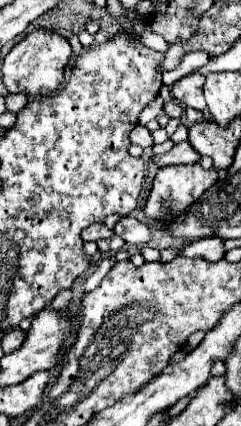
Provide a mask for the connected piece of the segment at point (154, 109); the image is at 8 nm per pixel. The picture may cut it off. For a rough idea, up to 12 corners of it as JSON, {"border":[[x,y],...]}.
{"border":[[155,98],[143,112],[139,122],[145,126],[163,110],[163,98]]}

